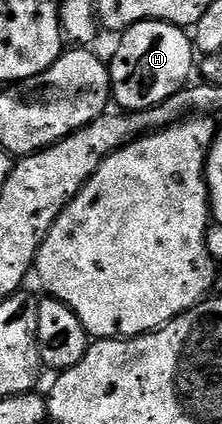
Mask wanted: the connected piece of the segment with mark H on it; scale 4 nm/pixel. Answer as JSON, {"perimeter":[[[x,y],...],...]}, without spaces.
{"perimeter":[[[145,21],[133,25],[128,31],[118,36],[119,44],[115,47],[115,56],[109,59],[111,72],[111,97],[114,106],[129,111],[148,111],[150,107],[160,107],[166,99],[173,97],[188,86],[187,79],[197,67],[197,52],[193,46],[193,39],[182,27],[175,27],[171,23],[161,21]]]}

